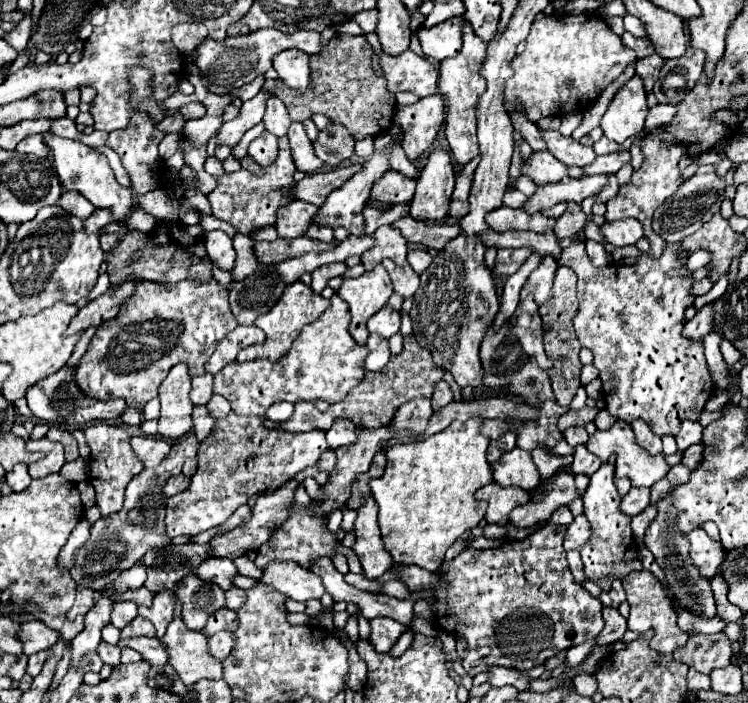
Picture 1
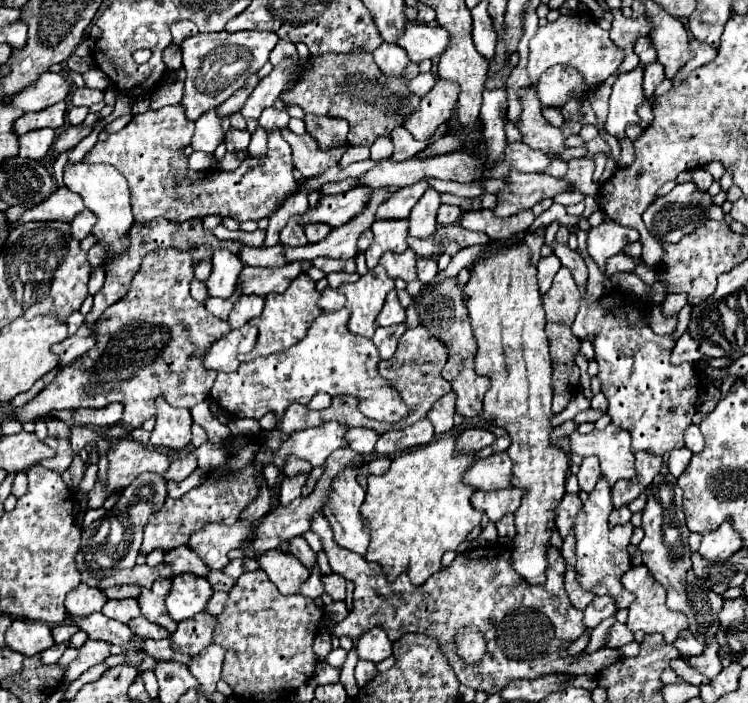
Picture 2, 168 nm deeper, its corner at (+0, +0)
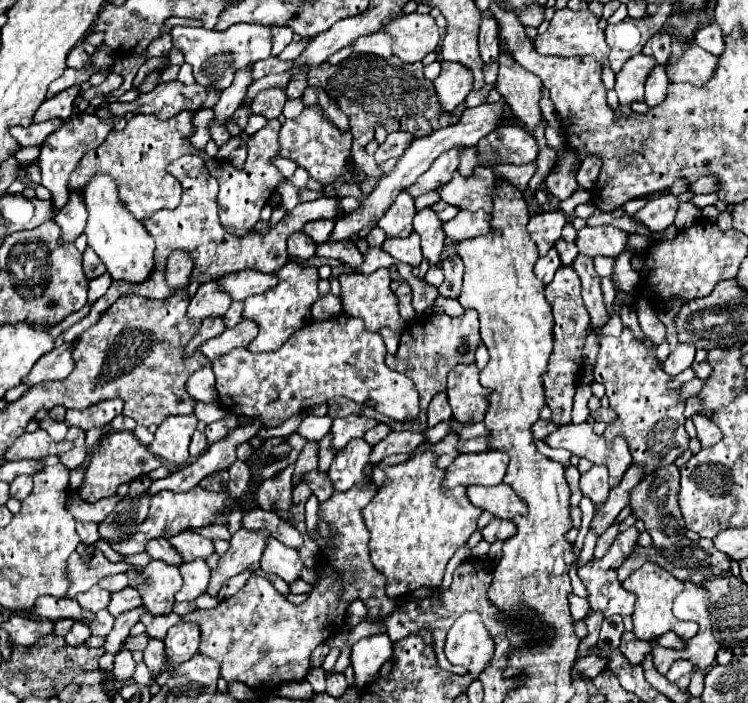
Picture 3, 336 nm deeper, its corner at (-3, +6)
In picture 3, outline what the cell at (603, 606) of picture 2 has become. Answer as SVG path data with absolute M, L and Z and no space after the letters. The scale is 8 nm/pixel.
M590 612L584 622L588 626L588 636L580 642L580 648L578 648L578 656L586 656L588 648L594 646L598 642L598 632L600 632L600 624L602 624L604 616L600 616L600 612Z

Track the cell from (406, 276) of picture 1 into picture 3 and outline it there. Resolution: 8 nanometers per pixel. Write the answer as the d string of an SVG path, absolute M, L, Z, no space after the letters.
M412 232L408 238L386 238L382 250L388 252L398 262L420 266L422 252L420 252L420 236L416 232Z

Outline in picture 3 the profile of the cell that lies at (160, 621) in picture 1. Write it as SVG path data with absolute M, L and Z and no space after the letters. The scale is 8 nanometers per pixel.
M152 560L146 568L126 572L130 586L142 596L146 610L152 616L164 616L172 612L174 594L182 588L182 576L176 566Z

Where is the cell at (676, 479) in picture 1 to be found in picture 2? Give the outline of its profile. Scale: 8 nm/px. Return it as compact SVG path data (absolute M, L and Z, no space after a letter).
M657 474L645 490L647 502L643 508L643 530L645 538L639 544L643 552L643 564L649 568L653 578L661 582L667 590L667 606L669 610L683 612L689 618L689 630L693 630L695 638L703 644L719 632L719 610L723 606L723 598L713 594L701 580L695 578L691 570L691 550L689 550L689 528L685 524L685 514L681 508L681 488L677 486L677 478L671 474Z

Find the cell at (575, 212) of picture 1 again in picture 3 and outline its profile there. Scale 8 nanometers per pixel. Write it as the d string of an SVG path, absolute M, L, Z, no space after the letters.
M562 238L556 241L554 248L558 250L561 262L565 266L571 266L579 253L578 247L575 243L568 243L562 240Z

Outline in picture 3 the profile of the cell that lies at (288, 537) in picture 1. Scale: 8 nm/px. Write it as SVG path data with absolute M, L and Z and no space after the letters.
M308 442L304 446L304 450L300 452L298 460L294 462L294 476L292 480L298 482L304 478L304 474L308 474L310 470L316 470L318 466L318 442Z

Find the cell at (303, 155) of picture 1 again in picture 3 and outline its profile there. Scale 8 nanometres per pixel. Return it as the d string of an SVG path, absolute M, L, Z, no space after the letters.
M304 108L296 120L286 120L280 130L280 156L298 162L298 166L302 166L310 178L324 186L332 184L344 170L348 170L350 144L352 134L336 130L334 124L326 120L318 108Z

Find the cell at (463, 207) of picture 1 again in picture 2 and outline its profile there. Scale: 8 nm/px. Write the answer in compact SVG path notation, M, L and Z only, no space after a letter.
M441 204L437 210L437 224L441 224L441 226L451 226L451 224L459 222L459 218L461 218L461 208L457 208L457 206Z

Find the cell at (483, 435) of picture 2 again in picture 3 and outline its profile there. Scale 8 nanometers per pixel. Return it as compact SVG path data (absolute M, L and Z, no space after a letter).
M450 432L444 440L434 444L432 450L438 454L440 468L448 468L452 464L452 460L456 460L456 456L460 456L460 452L458 452L458 434Z

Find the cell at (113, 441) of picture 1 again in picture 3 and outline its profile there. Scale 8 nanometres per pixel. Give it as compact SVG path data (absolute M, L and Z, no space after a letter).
M50 418L42 420L42 422L40 422L40 428L44 428L54 442L64 440L64 436L66 436L66 432L68 432L68 424L66 424L66 422L54 422L54 420L50 420Z

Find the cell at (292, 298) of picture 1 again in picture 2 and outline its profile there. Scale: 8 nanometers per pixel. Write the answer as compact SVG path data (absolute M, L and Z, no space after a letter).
M307 274L297 276L283 294L265 296L263 314L259 318L251 320L251 324L259 328L257 344L255 344L255 348L251 352L241 354L239 360L241 362L249 362L249 360L253 360L257 356L271 356L271 354L283 352L283 350L291 348L293 344L297 344L299 340L303 340L305 332L311 326L311 322L321 314L321 310L317 306L317 300L319 300L319 292L315 288L315 282Z

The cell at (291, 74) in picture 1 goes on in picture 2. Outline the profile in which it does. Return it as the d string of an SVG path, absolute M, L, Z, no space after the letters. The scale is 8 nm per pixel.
M287 38L279 40L279 42L277 42L277 46L273 48L273 52L271 52L271 64L275 66L275 64L277 64L277 62L281 62L281 58L285 58L285 56L293 56L293 58L297 58L295 44L293 44L291 40L287 40Z

